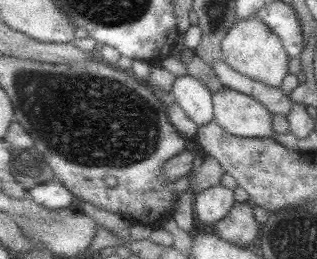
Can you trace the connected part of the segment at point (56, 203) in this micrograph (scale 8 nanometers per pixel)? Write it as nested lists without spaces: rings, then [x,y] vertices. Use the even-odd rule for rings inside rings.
[[[55,179],[38,183],[27,190],[27,193],[36,205],[50,209],[50,211],[66,209],[66,207],[74,205],[74,198],[70,190]]]

